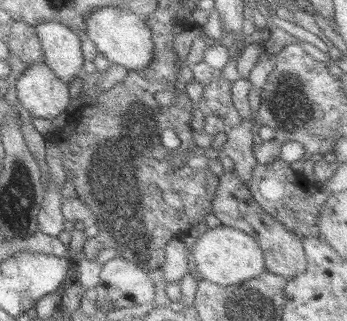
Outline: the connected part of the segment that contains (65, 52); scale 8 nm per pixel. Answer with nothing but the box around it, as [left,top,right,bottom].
[34,21,84,84]

